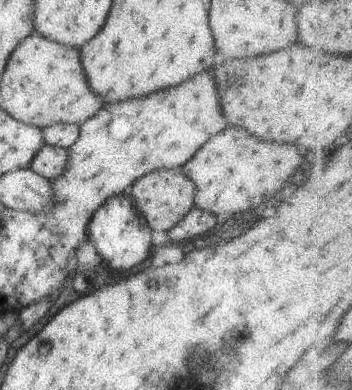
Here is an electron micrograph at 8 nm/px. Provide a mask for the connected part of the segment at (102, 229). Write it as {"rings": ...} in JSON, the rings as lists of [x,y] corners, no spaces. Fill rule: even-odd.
{"rings":[[[125,191],[103,200],[92,212],[91,218],[86,224],[86,238],[107,264],[107,270],[125,272],[151,255],[153,245],[150,229],[145,219],[133,206],[129,192]]]}

